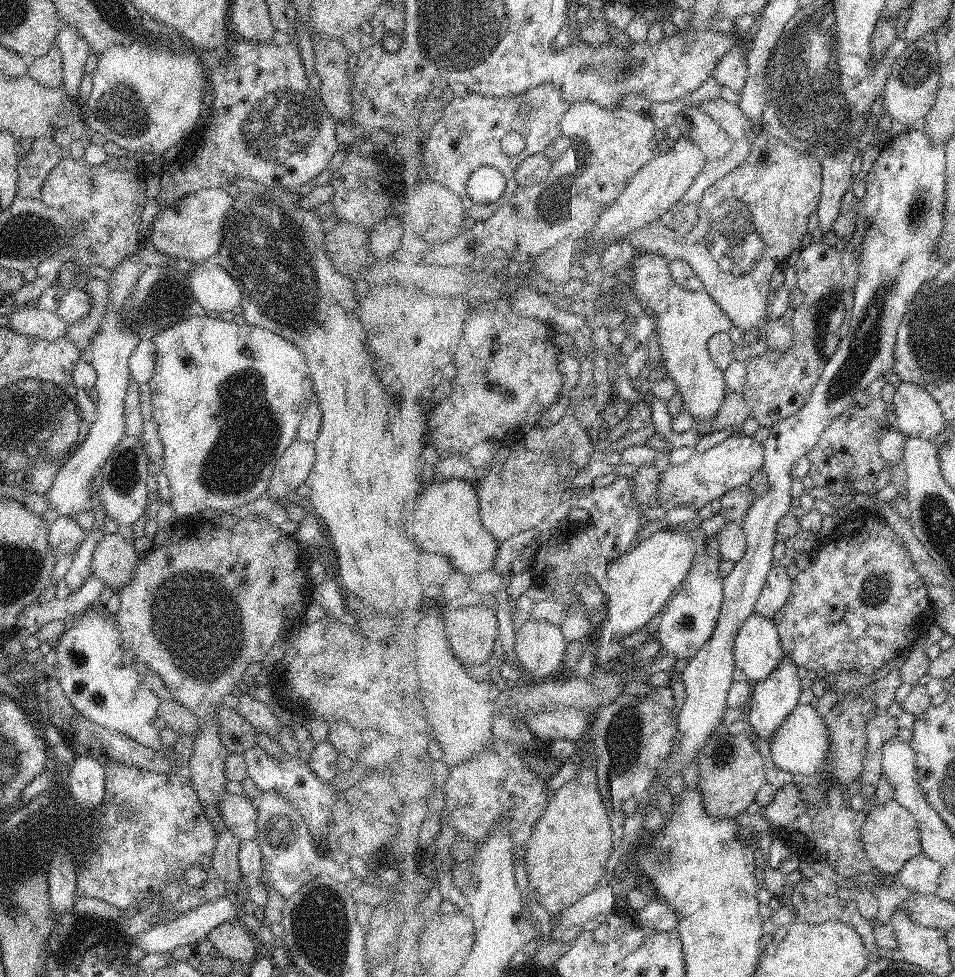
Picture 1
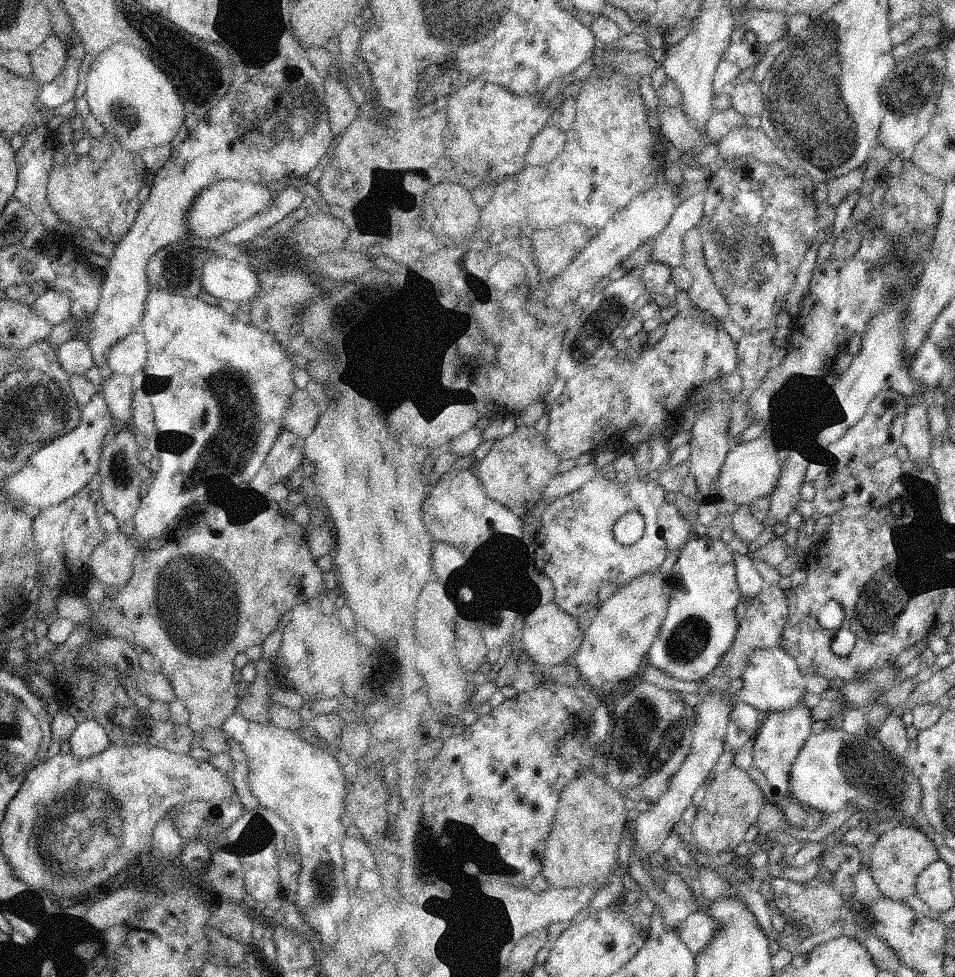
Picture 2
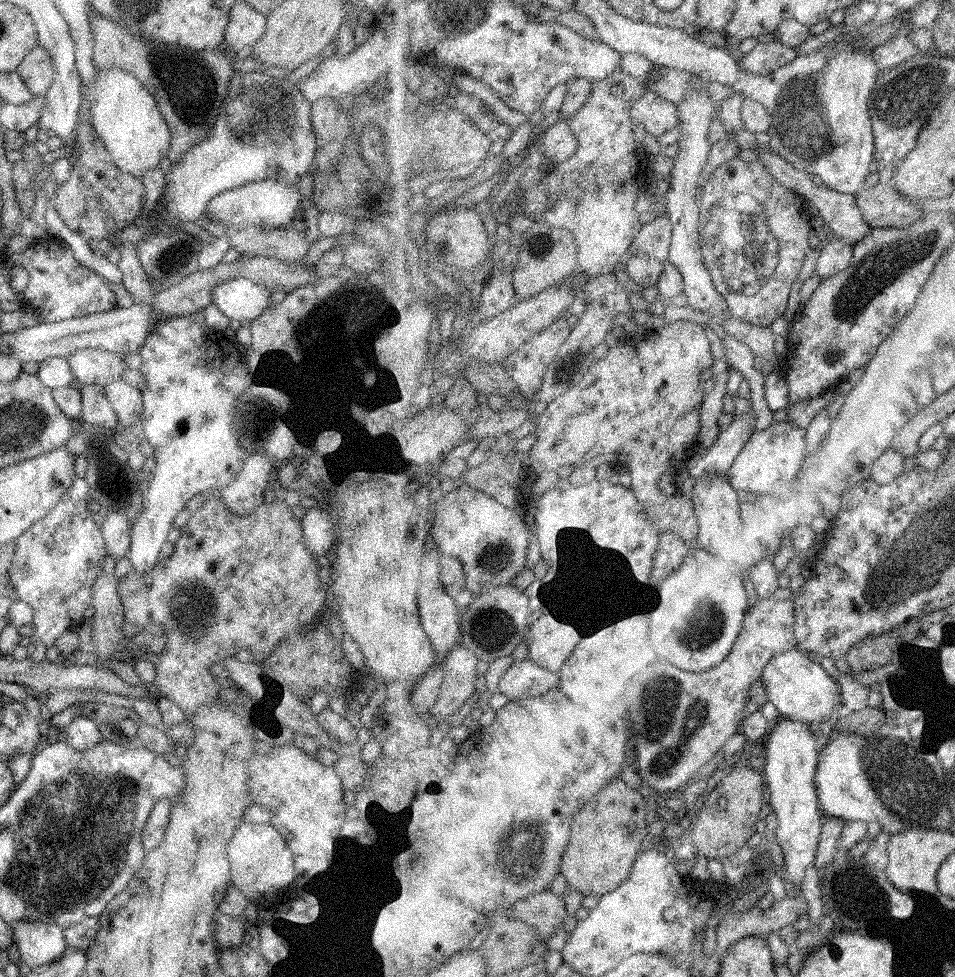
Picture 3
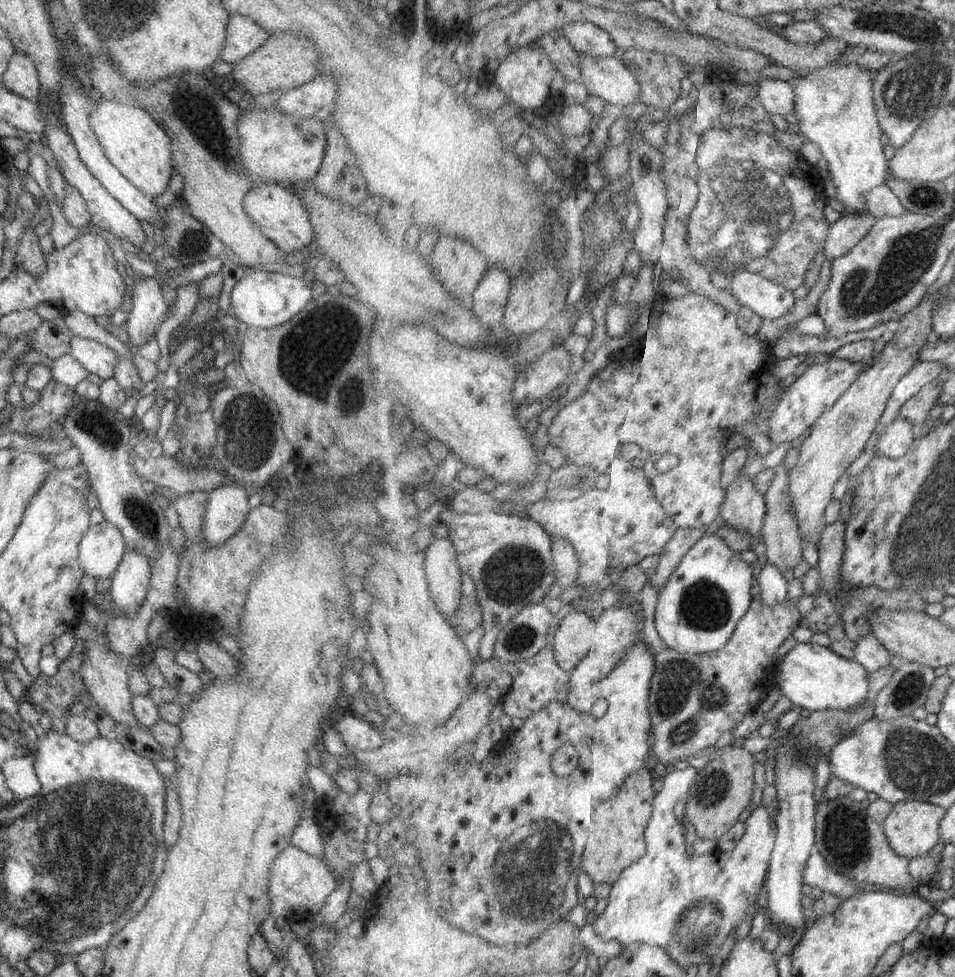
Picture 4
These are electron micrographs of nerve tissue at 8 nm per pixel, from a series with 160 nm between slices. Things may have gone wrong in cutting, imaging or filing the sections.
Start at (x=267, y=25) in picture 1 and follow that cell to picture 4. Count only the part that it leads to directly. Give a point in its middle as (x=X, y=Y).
(x=245, y=35)

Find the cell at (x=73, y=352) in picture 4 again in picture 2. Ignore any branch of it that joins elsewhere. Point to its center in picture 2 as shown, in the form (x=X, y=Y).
(x=127, y=357)

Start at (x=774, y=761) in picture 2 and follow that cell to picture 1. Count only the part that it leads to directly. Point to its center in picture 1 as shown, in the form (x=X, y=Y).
(x=776, y=697)

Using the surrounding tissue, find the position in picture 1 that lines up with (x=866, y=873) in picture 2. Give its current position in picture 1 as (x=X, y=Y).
(x=865, y=855)

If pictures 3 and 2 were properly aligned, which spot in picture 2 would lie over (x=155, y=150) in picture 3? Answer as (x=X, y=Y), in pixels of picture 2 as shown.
(x=162, y=143)

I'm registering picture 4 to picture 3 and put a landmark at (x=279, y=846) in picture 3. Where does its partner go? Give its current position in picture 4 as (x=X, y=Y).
(x=311, y=866)

